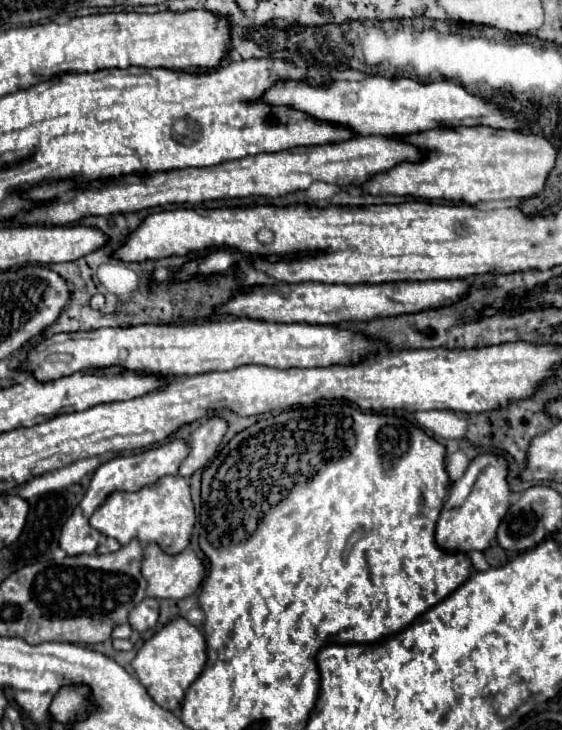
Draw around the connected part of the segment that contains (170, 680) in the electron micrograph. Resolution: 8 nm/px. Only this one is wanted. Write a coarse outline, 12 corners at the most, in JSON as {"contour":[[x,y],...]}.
{"contour":[[174,619],[140,647],[136,677],[180,713],[206,665],[206,641]]}

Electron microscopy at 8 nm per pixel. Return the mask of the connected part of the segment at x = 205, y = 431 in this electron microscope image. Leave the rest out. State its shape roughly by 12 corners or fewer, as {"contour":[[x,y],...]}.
{"contour":[[210,417],[190,435],[190,455],[178,473],[190,477],[216,455],[226,419]]}

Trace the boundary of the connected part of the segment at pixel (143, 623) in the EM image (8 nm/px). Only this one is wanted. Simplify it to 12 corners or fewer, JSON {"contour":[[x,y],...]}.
{"contour":[[146,597],[130,613],[136,631],[154,629],[160,615],[160,603]]}

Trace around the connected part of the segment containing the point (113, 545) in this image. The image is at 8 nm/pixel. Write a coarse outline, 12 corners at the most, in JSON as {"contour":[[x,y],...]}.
{"contour":[[102,537],[96,553],[112,553],[120,543],[110,537]]}

